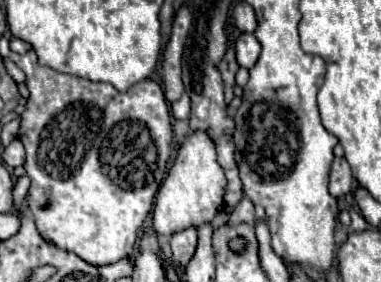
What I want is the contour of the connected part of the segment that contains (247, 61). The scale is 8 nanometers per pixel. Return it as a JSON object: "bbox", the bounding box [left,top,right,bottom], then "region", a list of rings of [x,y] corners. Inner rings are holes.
{"bbox":[234,33,260,69],"region":[[[240,33],[240,37],[234,43],[234,51],[238,65],[250,69],[260,55],[260,43],[252,33]]]}

